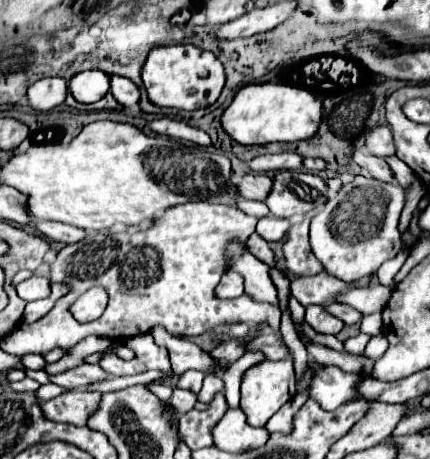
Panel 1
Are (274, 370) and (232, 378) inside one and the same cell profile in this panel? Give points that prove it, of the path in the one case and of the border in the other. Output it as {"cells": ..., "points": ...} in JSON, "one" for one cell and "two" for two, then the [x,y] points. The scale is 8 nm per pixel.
{"cells":"two","points":[[240,408],[241,383],[243,382],[243,375],[248,371],[248,368],[251,368],[252,366],[254,366],[254,364],[259,364],[266,360]]}

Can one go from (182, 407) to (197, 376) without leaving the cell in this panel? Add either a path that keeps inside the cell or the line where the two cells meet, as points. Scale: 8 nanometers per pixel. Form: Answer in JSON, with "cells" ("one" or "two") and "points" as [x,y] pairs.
{"cells":"two","points":[[174,387],[194,392],[194,394],[197,396]]}

